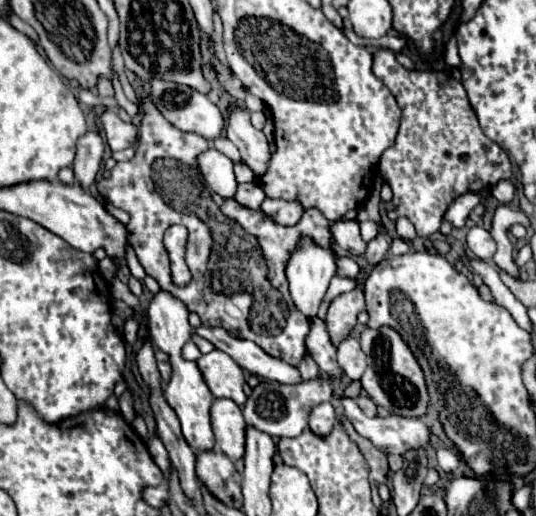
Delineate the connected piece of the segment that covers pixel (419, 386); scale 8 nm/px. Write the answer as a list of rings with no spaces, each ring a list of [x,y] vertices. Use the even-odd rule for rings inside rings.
[[[365,327],[361,333],[361,347],[367,355],[367,371],[361,377],[361,385],[367,391],[367,395],[375,401],[375,405],[385,407],[389,413],[401,415],[401,417],[415,417],[421,419],[427,413],[429,407],[429,391],[425,387],[425,375],[421,371],[421,365],[417,363],[417,357],[413,351],[409,351],[409,345],[393,331],[393,327]],[[393,375],[399,375],[403,379],[391,379]]]

